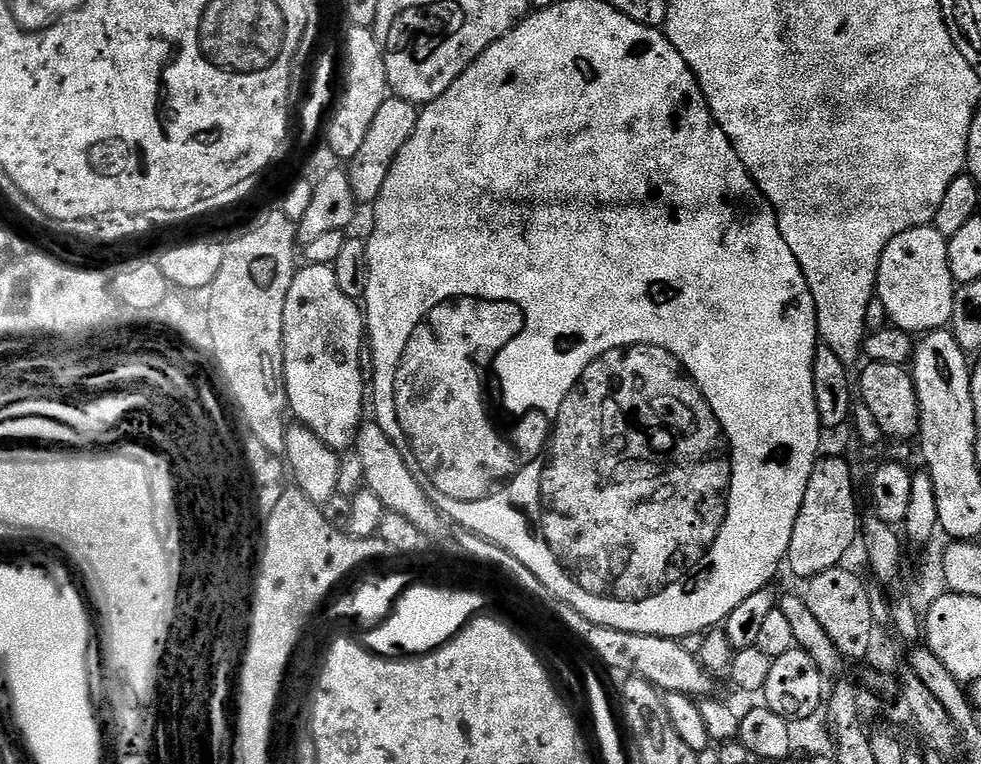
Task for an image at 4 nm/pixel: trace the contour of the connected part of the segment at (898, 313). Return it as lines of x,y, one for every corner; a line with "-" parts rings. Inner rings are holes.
934,226
906,230
882,250
875,299
886,306
889,321
904,332
927,334
947,329
952,323
957,287
950,274
948,241

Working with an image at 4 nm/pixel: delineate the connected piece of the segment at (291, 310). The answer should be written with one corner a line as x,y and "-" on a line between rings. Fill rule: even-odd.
304,264
297,271
295,278
290,282
290,290
286,294
286,306
284,307
284,393
288,396
288,407
291,415
297,416
299,423
310,429
326,447
333,450
344,450
349,447
356,439
356,433
359,431
364,416
364,404
366,408
366,379
363,376
362,367
359,366
358,354
361,353
361,347
366,343
366,321
357,301
346,298
342,290
338,287
338,278
336,277
335,267
314,266
313,264

